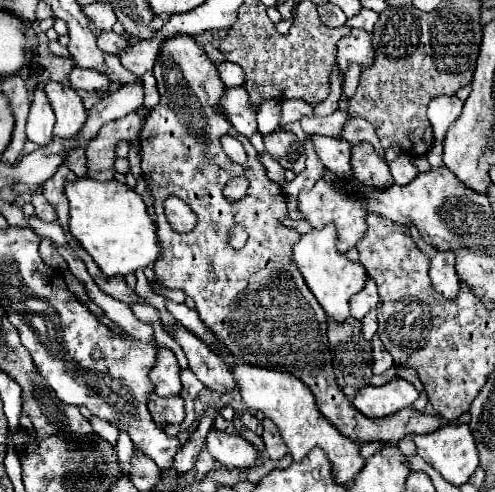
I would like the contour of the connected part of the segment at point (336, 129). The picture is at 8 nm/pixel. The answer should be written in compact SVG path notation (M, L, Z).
M336 110L327 117L304 116L300 120L303 131L310 134L320 134L330 137L342 138L342 129L347 121L348 114L345 111Z

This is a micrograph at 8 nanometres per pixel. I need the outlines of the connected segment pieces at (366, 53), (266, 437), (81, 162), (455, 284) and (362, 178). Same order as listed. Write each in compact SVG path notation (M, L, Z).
M352 29L348 37L338 41L338 73L340 81L344 81L344 75L348 71L348 63L360 63L362 69L370 67L374 63L374 47L372 47L372 35L362 29Z
M264 419L262 421L264 425L264 433L262 433L262 441L266 445L266 453L270 459L282 459L286 453L288 453L288 447L280 435L280 429L270 421L270 419Z
M72 149L68 151L68 155L64 157L64 163L76 173L76 177L84 177L86 175L86 157L84 157L84 149Z
M438 251L432 257L430 263L430 279L434 289L444 295L446 299L454 299L460 287L460 281L456 279L456 269L454 269L454 255L452 251Z
M366 141L352 145L352 173L354 179L368 187L390 187L394 183L388 165Z

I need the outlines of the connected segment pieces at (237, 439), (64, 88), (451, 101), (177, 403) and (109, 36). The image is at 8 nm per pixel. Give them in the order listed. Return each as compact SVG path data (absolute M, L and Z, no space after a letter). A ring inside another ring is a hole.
M210 429L206 437L208 453L228 469L244 469L256 463L258 451L240 435L226 433L218 429Z
M56 81L46 83L46 95L56 115L54 135L62 139L76 139L80 127L84 127L88 117L80 95L70 85L62 85Z
M442 95L430 101L428 105L428 121L432 125L434 131L434 141L444 141L444 135L448 131L448 127L458 119L458 115L462 113L462 101L456 95Z
M152 393L152 403L148 403L148 409L152 411L152 419L156 419L158 427L180 425L186 417L184 399L180 395L160 397L160 395Z
M102 31L98 35L98 47L106 53L114 53L114 55L120 55L120 51L128 49L130 47L130 41L126 37L120 37L116 35L114 31Z

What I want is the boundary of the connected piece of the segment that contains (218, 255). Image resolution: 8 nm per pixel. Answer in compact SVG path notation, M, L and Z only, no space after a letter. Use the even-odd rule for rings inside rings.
M176 35L174 39L168 39L154 65L154 77L158 81L158 93L160 103L150 109L150 113L144 117L144 127L140 131L140 157L142 157L142 175L150 185L152 197L154 197L154 211L156 211L156 223L158 223L158 239L164 249L164 255L160 261L154 263L154 271L160 283L164 283L168 289L182 289L188 297L196 301L196 311L202 319L202 323L216 335L218 341L222 341L230 353L240 357L244 363L270 367L276 371L286 371L294 377L298 377L302 383L310 387L310 391L316 397L318 411L348 439L356 443L366 441L388 441L396 443L412 433L430 433L440 427L440 419L430 413L420 413L412 407L398 411L396 415L380 417L380 419L368 419L366 415L360 415L356 407L348 401L348 397L342 393L342 389L336 383L334 369L332 369L332 357L328 349L326 339L326 313L304 283L304 277L300 275L296 263L292 263L292 247L298 243L300 233L296 229L290 229L282 223L284 217L288 217L286 209L286 195L282 193L282 187L268 179L264 165L260 163L258 151L252 147L252 143L240 135L238 131L232 131L232 123L224 119L224 115L216 115L216 103L220 103L220 95L224 95L226 85L222 83L216 65L204 55L204 49L186 35ZM224 135L236 137L248 155L248 171L244 171L240 165L232 163L226 153L222 151L220 139ZM234 177L246 177L248 179L248 191L238 201L228 201L224 197L224 187ZM176 195L180 197L198 217L198 223L188 233L176 233L164 213L164 201L166 197ZM234 225L242 225L248 233L248 241L242 249L232 249L230 245L230 231Z

